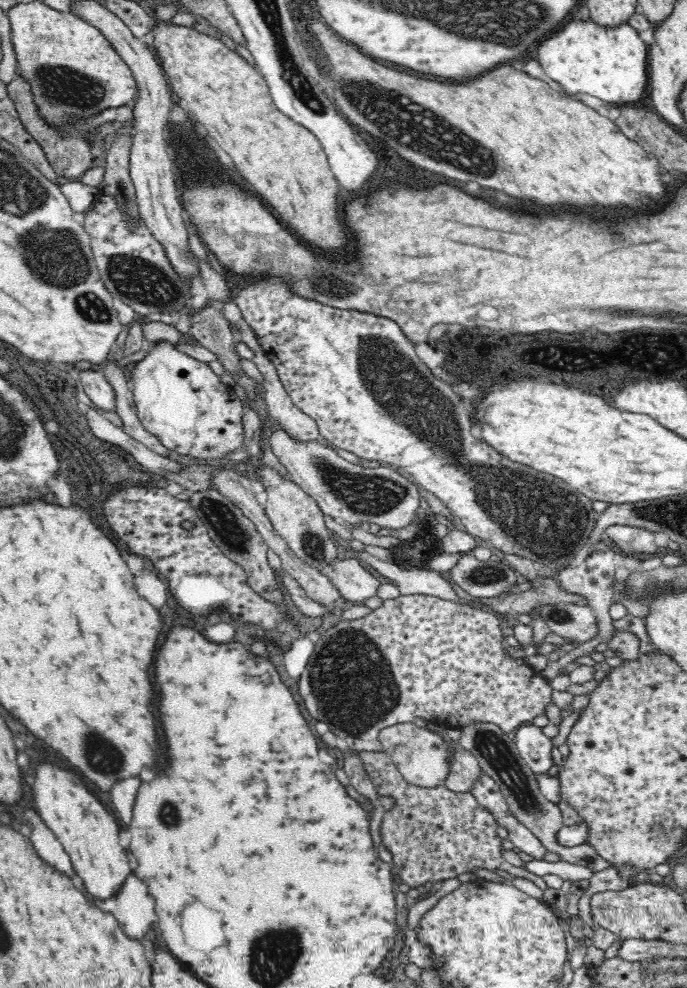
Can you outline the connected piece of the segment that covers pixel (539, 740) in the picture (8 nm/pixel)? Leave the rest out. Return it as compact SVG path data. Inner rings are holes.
M522 724L516 730L515 743L522 760L535 774L552 768L552 741L536 725Z

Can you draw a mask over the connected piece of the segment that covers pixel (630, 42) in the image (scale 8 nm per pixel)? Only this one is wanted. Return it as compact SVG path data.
M570 19L539 46L541 67L569 96L590 94L619 108L642 100L648 84L649 47L629 23L610 28L596 25L592 19L586 22Z

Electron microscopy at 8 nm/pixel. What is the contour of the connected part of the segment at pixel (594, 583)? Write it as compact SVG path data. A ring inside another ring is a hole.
M612 548L607 550L597 550L590 552L588 556L577 566L568 564L560 568L558 577L559 583L564 591L572 594L578 594L584 596L588 599L587 604L593 609L596 617L596 626L598 627L598 632L594 634L594 638L591 640L586 640L586 642L578 642L575 644L575 647L572 648L571 652L561 653L561 657L556 662L550 663L543 671L540 672L542 676L548 678L548 680L556 678L556 672L566 666L570 662L573 662L575 659L580 658L581 656L590 655L596 646L600 642L608 642L618 631L614 627L614 620L610 617L609 608L613 604L615 598L615 587L612 585L612 582L615 580L615 566L613 566L613 558L616 552Z

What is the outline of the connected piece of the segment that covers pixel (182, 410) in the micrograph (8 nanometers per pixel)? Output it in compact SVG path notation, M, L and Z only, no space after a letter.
M160 342L140 362L132 365L129 374L138 418L143 422L143 427L157 436L166 449L179 455L219 462L225 454L242 446L244 403L232 389L223 385L205 362L179 352L168 342Z

